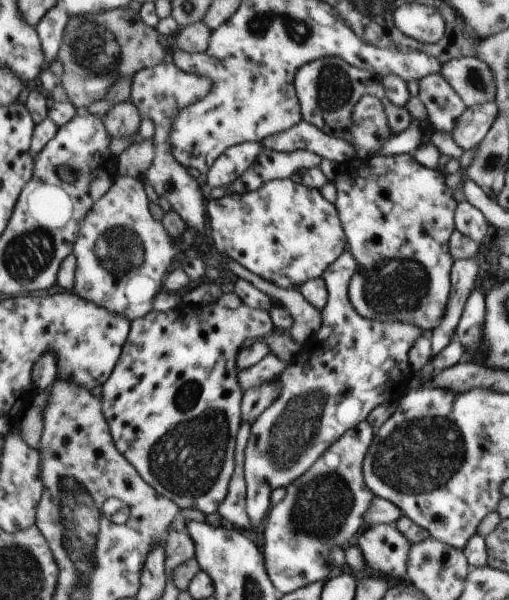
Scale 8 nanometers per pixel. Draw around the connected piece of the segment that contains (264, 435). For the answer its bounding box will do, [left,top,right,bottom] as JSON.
[244,250,423,528]

